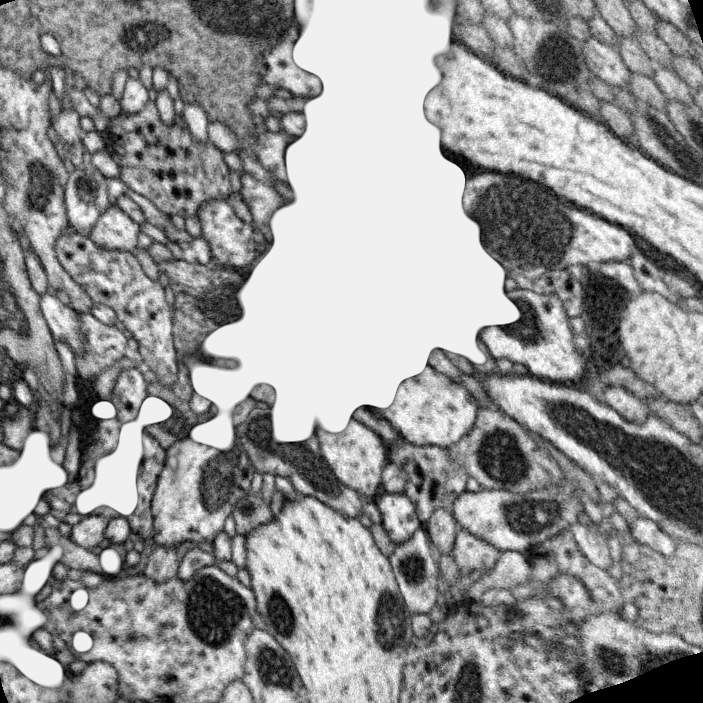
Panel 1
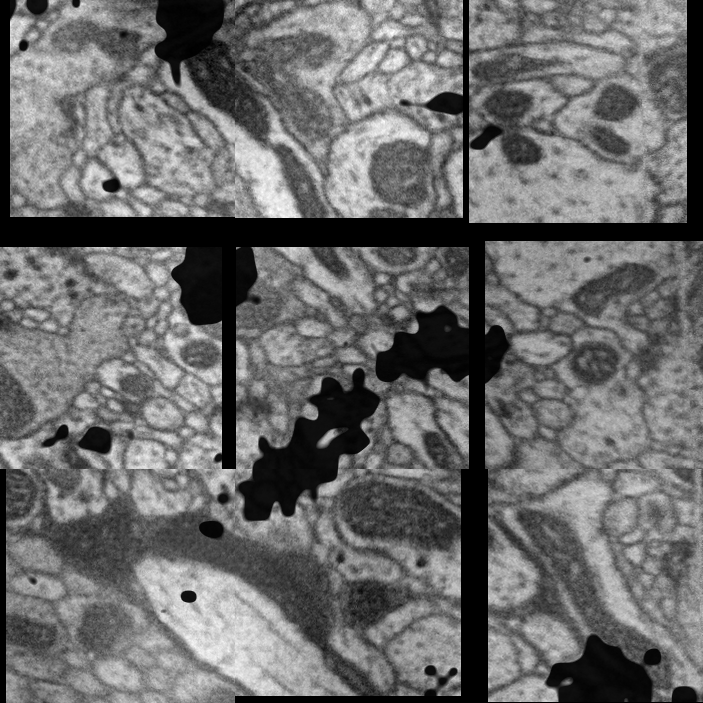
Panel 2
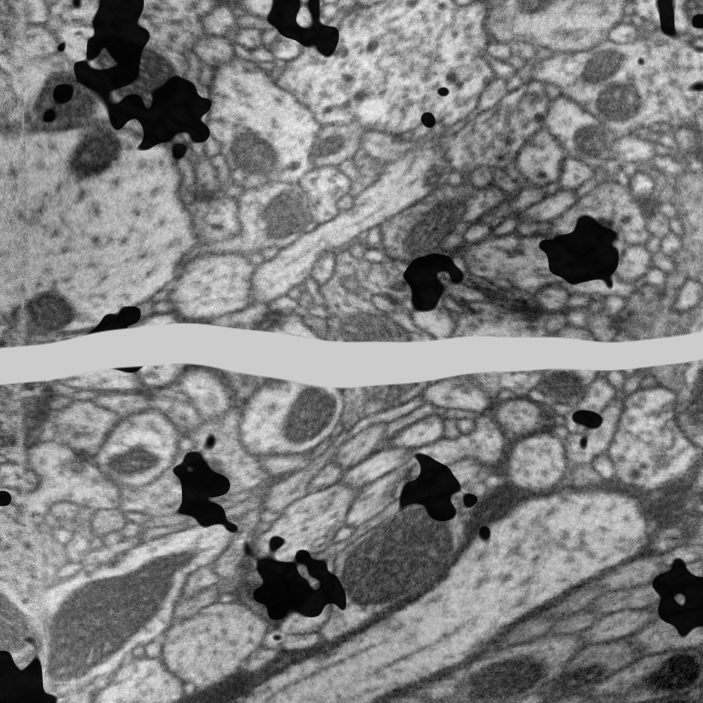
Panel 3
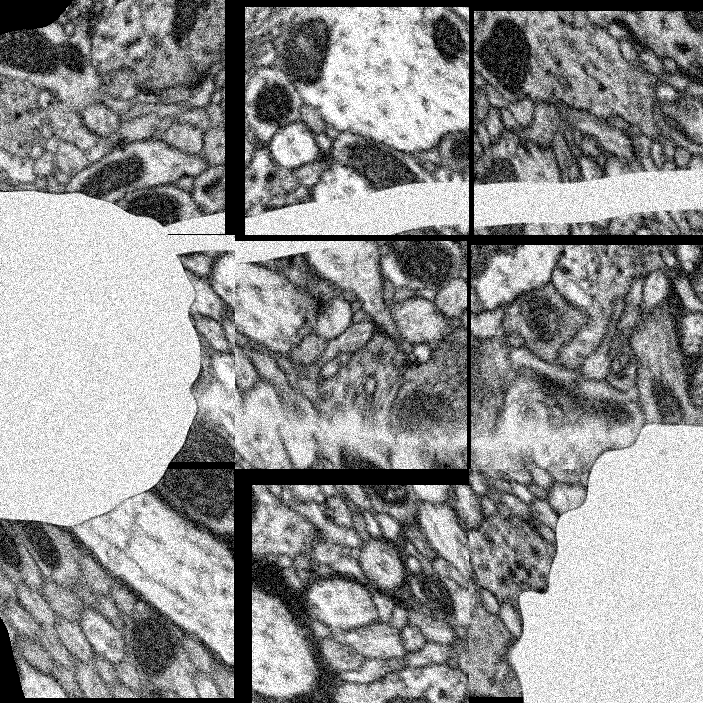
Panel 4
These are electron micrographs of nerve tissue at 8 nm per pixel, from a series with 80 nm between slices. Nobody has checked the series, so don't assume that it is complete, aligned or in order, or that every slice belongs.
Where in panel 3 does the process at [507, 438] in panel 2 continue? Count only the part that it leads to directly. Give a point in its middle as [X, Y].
[303, 411]

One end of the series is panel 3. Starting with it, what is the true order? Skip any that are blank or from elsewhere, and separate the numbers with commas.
3, 1, 4, 2

